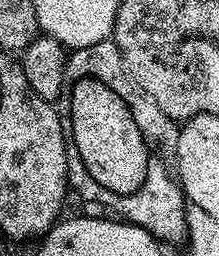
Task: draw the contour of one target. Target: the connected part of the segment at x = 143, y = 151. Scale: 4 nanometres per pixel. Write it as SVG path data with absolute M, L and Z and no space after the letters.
M94 78L77 80L70 87L68 97L70 109L66 119L73 137L72 146L78 149L90 176L114 193L129 195L137 191L146 182L150 147L139 132L126 102L109 86Z

